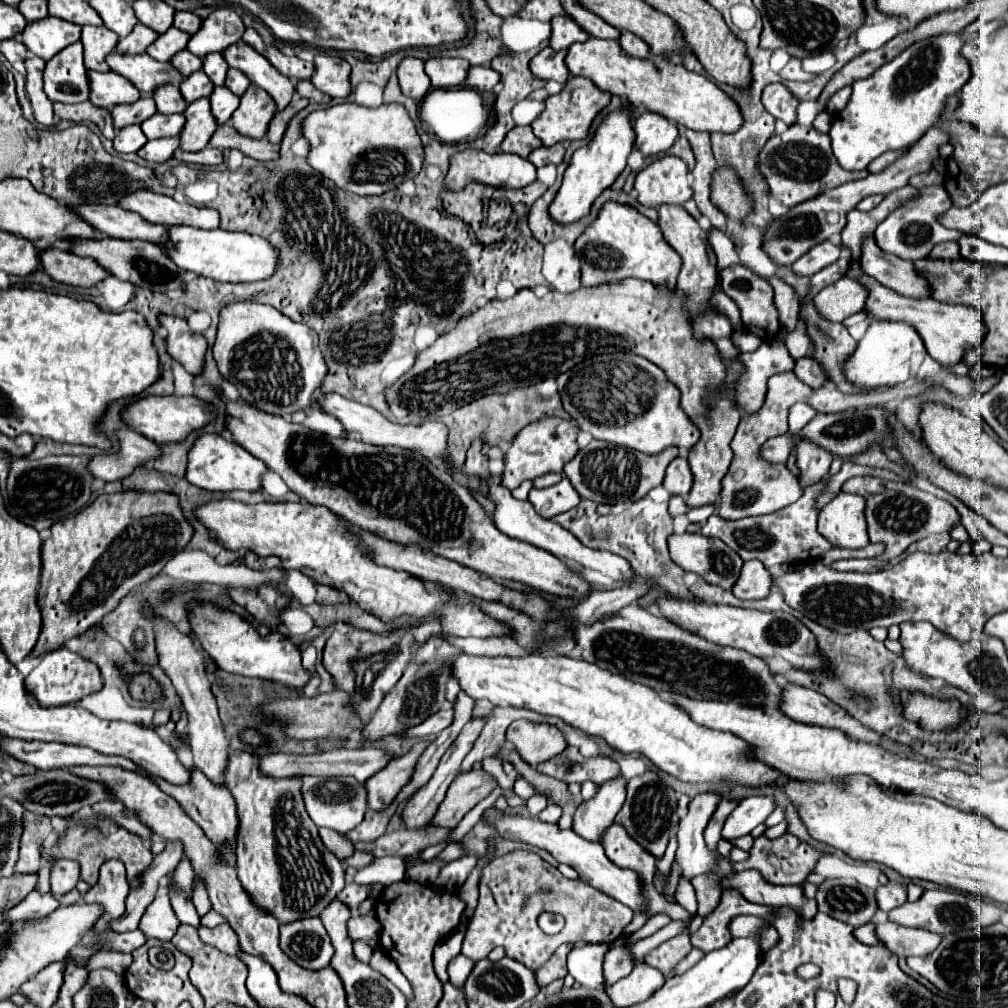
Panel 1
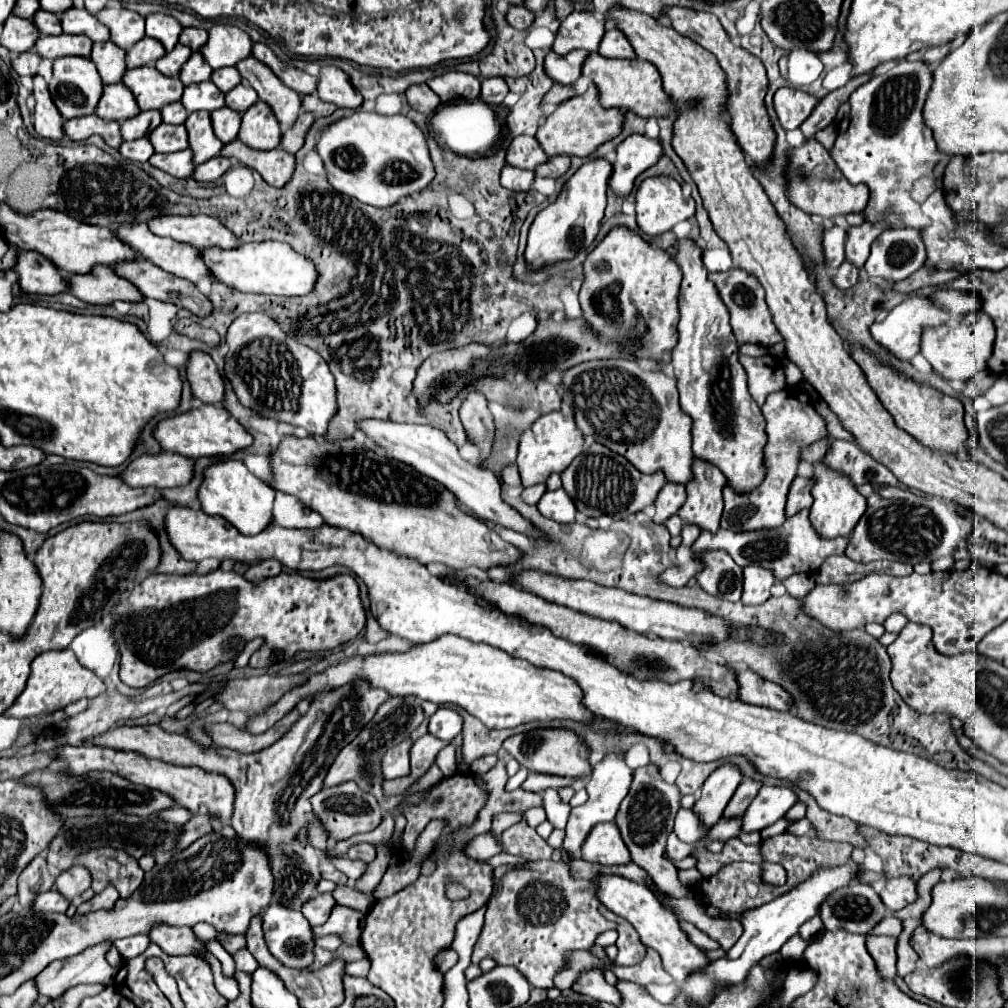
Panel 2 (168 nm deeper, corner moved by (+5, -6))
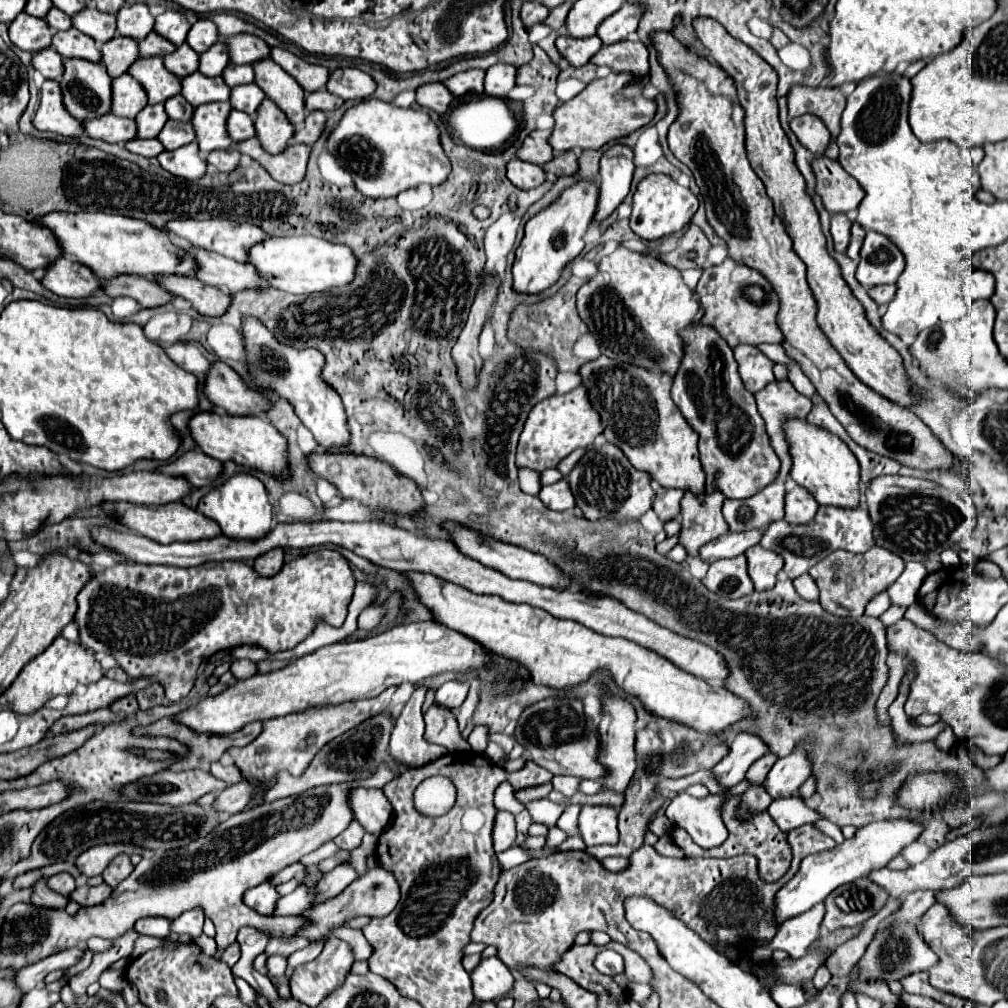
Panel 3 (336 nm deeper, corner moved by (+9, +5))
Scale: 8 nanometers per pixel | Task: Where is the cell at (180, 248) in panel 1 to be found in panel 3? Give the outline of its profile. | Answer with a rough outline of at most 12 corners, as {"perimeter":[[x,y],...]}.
{"perimeter":[[318,236],[266,238],[250,264],[290,294],[348,286],[350,246]]}

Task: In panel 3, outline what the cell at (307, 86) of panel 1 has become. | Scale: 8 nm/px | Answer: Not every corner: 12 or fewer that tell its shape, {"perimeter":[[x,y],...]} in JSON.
{"perimeter":[[318,90],[306,96],[310,112],[332,112],[344,104],[340,96],[328,90]]}

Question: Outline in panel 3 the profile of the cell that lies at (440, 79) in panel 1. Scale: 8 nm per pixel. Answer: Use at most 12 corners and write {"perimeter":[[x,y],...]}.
{"perimeter":[[484,70],[444,82],[456,98],[484,94]]}

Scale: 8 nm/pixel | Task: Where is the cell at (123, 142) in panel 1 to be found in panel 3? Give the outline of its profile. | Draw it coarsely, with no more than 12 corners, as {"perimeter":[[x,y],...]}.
{"perimeter":[[156,138],[126,144],[130,152],[156,158],[164,150]]}

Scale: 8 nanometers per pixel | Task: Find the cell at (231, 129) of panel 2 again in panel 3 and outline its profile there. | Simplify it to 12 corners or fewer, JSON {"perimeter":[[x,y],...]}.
{"perimeter":[[232,110],[228,134],[234,142],[256,136],[252,118]]}

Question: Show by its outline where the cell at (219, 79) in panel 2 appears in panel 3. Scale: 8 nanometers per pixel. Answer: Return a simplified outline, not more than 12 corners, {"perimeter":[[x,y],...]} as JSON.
{"perimeter":[[230,64],[222,78],[230,88],[254,82],[252,66]]}

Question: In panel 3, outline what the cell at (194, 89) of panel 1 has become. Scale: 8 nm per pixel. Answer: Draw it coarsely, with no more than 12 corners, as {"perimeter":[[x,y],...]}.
{"perimeter":[[200,72],[182,80],[182,96],[196,108],[226,102],[230,86],[224,78]]}

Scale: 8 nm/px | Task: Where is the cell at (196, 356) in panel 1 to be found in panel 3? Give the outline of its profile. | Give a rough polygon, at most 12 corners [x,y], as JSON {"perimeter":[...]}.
{"perimeter":[[214,362],[204,394],[232,416],[272,406],[224,362]]}

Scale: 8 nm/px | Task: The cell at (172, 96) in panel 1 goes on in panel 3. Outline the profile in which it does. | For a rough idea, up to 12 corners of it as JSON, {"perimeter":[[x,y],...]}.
{"perimeter":[[180,94],[166,102],[168,116],[178,122],[190,122],[194,106]]}

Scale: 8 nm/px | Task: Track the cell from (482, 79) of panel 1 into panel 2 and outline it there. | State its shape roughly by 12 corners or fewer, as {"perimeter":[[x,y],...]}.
{"perimeter":[[502,77],[482,79],[480,99],[488,105],[500,105],[508,93]]}

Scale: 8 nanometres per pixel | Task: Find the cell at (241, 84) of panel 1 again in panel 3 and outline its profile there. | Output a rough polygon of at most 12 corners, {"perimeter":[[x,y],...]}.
{"perimeter":[[256,84],[232,88],[234,110],[256,116],[266,94]]}

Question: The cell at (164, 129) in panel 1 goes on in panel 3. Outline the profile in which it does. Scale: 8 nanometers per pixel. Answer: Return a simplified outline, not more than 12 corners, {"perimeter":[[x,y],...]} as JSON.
{"perimeter":[[168,120],[158,134],[166,150],[176,150],[194,140],[190,122]]}

